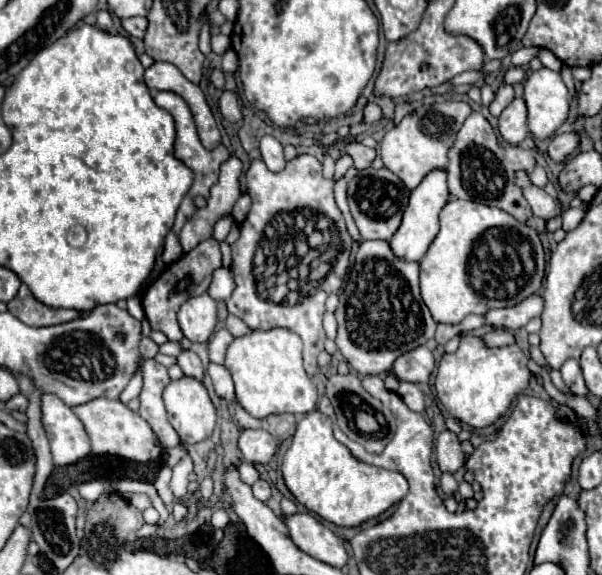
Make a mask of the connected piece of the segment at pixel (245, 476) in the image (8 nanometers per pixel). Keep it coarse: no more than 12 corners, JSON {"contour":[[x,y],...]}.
{"contour":[[250,462],[238,466],[240,478],[250,486],[260,478]]}

